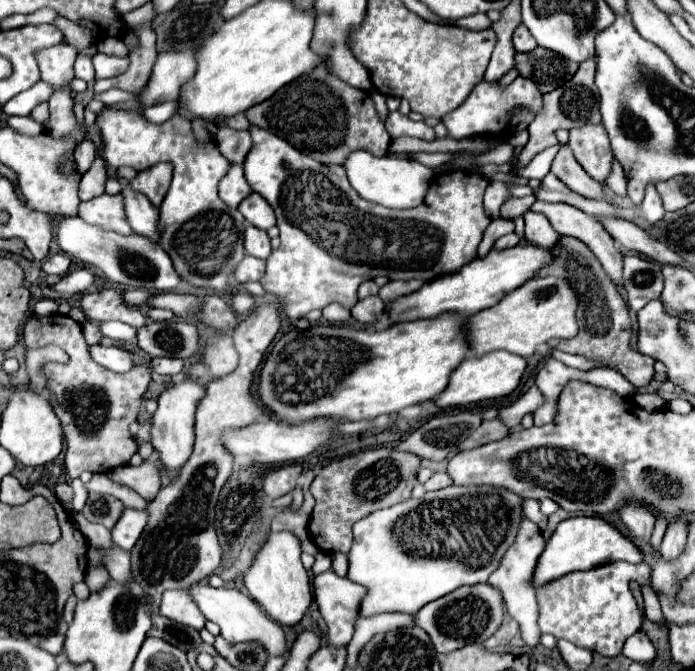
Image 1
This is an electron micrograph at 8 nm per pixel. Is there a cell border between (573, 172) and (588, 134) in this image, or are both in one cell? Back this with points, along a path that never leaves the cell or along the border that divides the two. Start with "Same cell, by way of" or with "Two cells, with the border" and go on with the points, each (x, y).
Two cells, with the border (567, 144), (570, 145), (578, 164), (594, 180), (605, 186)

